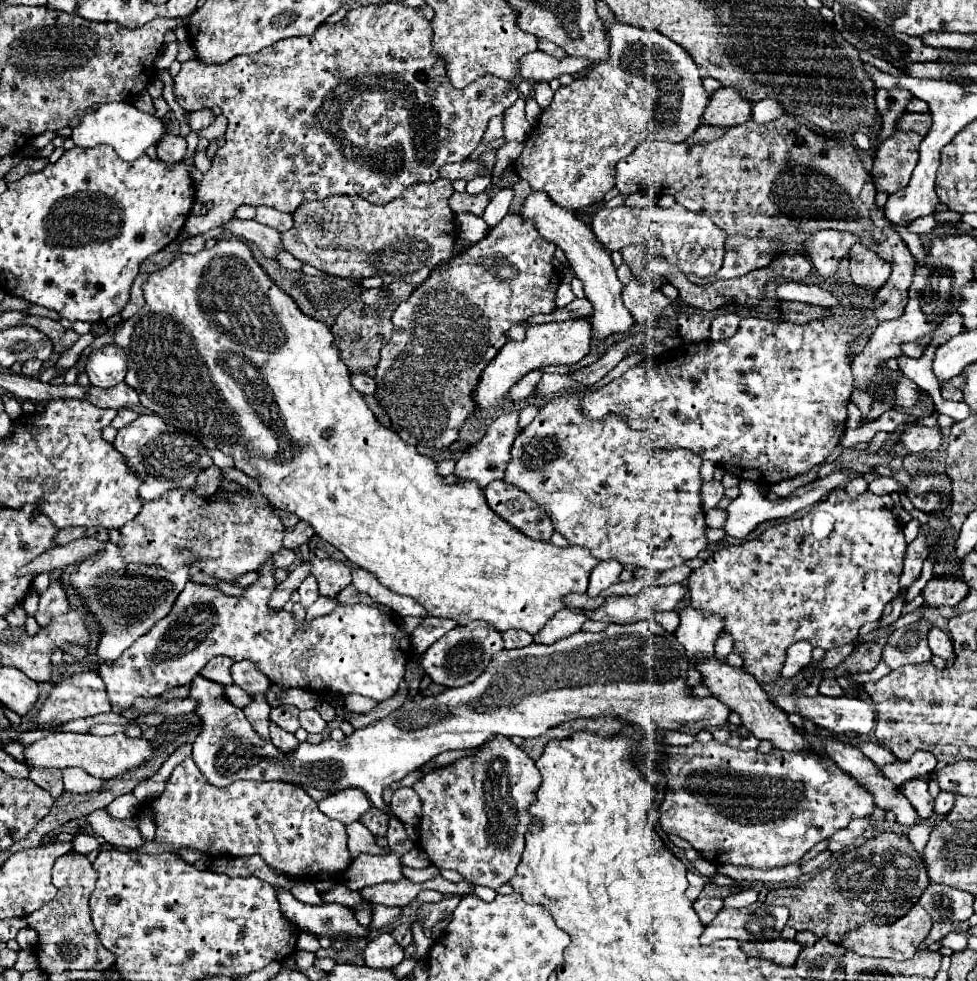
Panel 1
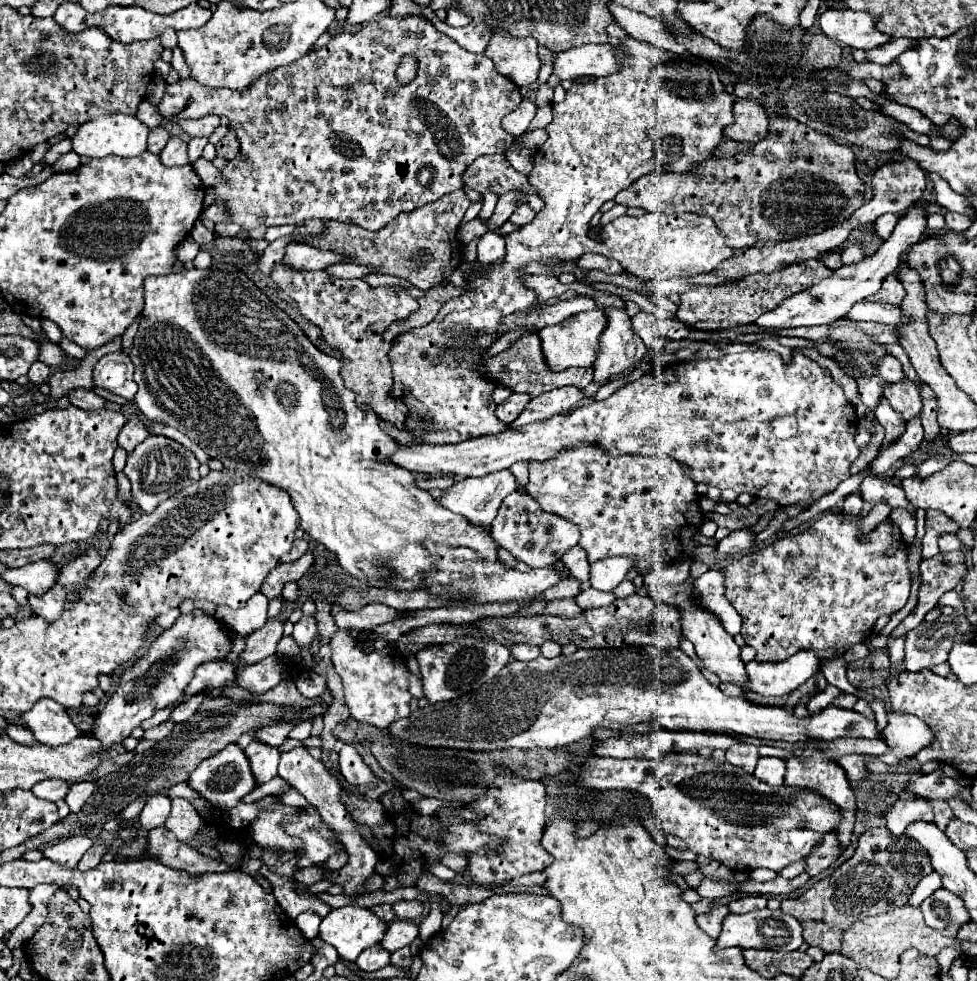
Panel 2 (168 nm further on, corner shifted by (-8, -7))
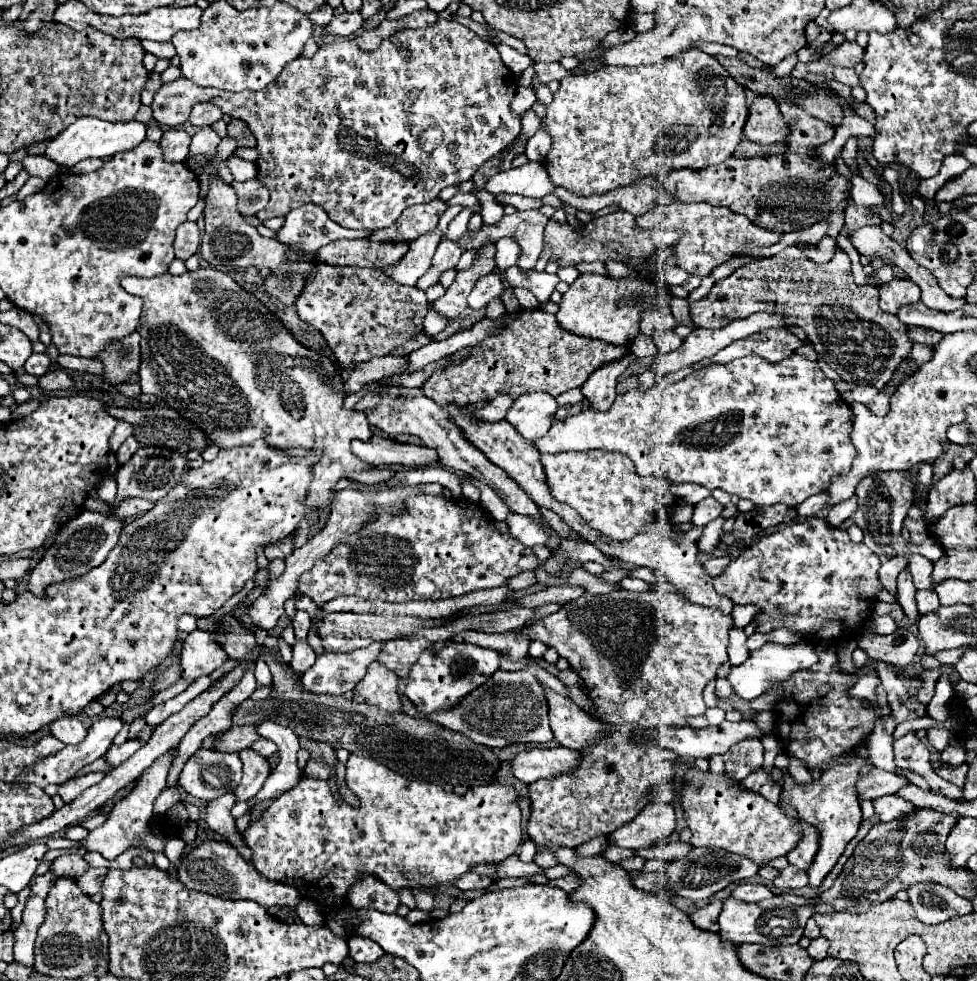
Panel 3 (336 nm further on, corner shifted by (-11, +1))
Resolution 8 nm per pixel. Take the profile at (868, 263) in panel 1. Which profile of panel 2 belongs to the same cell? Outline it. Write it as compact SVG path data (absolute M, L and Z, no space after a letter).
M891 274L891 276L887 276L887 278L883 280L881 290L873 296L873 300L879 300L879 302L887 302L887 304L899 306L901 300L903 300L903 296L905 296L905 288L903 288L901 280L899 280L895 274Z

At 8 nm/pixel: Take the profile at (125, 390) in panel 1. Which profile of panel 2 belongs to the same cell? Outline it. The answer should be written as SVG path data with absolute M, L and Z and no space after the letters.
M79 388L79 390L71 390L69 392L69 398L75 406L83 408L83 410L93 410L97 412L99 408L105 408L105 400L101 396L97 396L93 390L85 390L85 388Z

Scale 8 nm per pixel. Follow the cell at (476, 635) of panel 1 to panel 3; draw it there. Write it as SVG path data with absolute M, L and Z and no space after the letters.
M436 642L426 648L416 664L410 668L410 674L404 680L404 694L422 716L438 710L452 710L466 694L490 680L492 674L498 670L498 664L500 654L492 648L482 648L476 644Z

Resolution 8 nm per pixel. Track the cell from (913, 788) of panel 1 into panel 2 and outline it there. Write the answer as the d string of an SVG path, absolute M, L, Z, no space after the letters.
M917 796L915 800L897 800L883 814L885 814L885 820L887 820L887 828L895 836L904 834L907 824L911 824L911 820L933 822L933 818L935 818L929 800L923 798L923 796Z

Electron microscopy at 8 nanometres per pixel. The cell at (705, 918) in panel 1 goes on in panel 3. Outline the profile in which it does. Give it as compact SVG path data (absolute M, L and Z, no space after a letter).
M714 900L714 902L710 902L708 906L694 910L694 912L690 914L690 920L692 920L692 924L694 924L696 928L700 928L700 930L718 932L718 922L716 922L716 918L718 918L718 912L720 912L720 910L722 910L722 902L720 902L720 900Z

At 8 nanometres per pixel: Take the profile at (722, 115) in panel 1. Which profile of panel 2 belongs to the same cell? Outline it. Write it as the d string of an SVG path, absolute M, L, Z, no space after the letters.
M737 100L733 104L733 116L735 122L723 130L725 138L729 140L755 144L755 140L761 140L769 130L769 116L759 104L759 100Z

